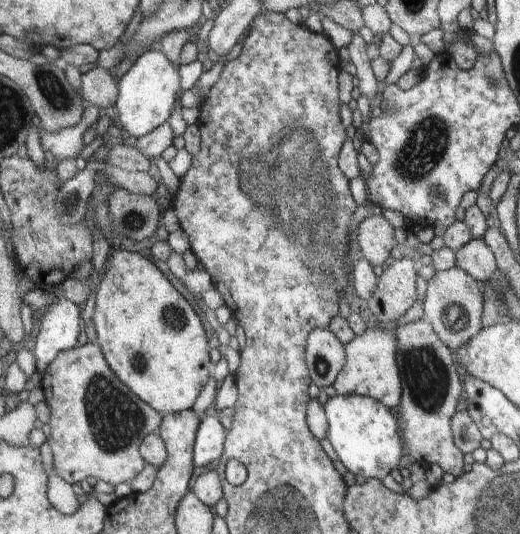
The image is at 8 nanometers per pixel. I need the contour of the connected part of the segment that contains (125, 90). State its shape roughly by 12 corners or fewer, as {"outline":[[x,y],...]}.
{"outline":[[160,48],[119,80],[116,109],[136,139],[167,123],[180,75]]}

